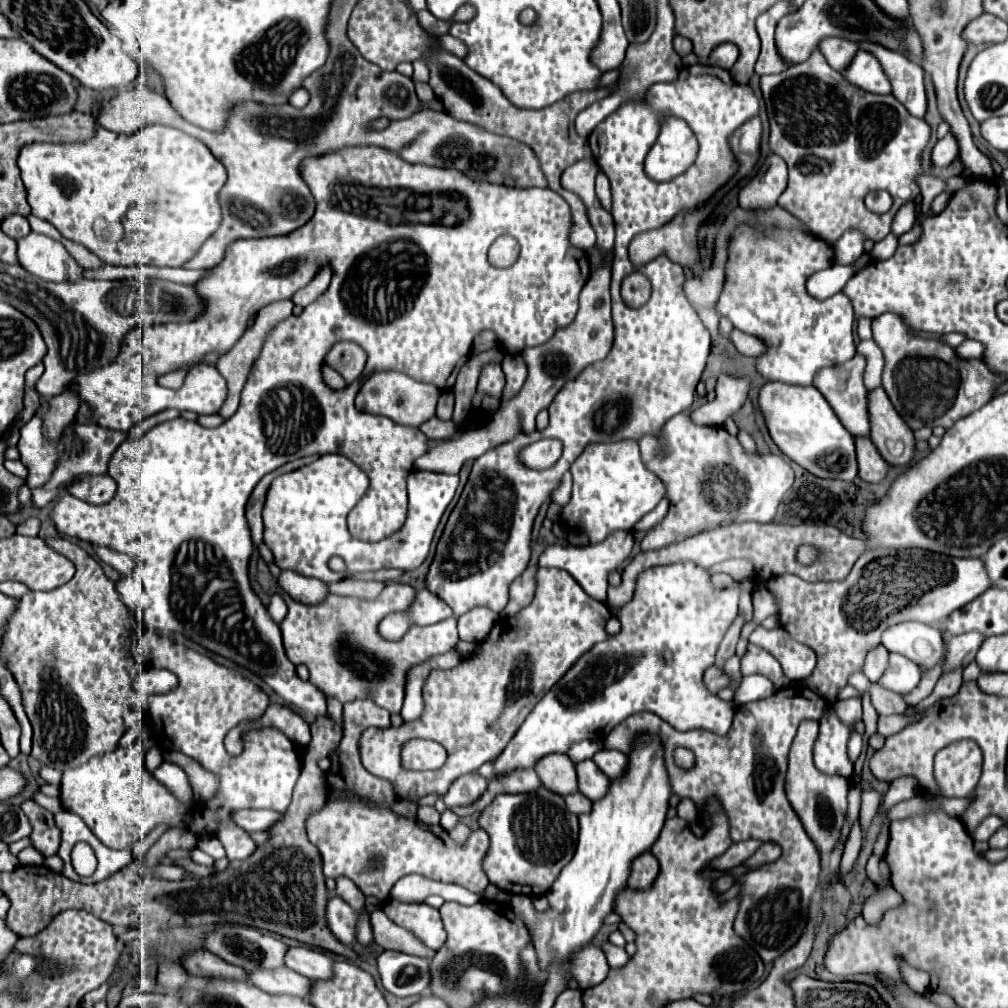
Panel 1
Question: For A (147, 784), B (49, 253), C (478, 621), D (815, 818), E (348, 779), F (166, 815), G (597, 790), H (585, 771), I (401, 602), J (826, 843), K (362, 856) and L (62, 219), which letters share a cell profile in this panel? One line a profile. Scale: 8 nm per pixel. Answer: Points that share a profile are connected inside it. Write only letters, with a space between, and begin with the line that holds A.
A F
B
C
D J
E K
G H
I
L

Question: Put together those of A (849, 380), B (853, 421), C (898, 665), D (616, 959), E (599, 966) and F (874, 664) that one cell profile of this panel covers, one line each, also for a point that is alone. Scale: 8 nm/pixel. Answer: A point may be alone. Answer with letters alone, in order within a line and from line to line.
A B
C
D
E
F

